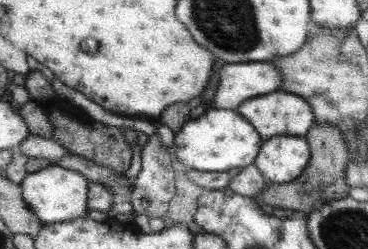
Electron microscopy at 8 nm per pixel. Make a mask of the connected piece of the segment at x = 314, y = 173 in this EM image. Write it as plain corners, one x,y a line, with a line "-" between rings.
314,122
306,136
311,159
302,174
287,184
272,183
262,189
254,198
258,204
268,204
276,208
299,210
304,213
316,210
330,201
340,200
347,196
349,186
344,180
344,169
349,162
347,144
343,141
340,131
334,125
319,125

